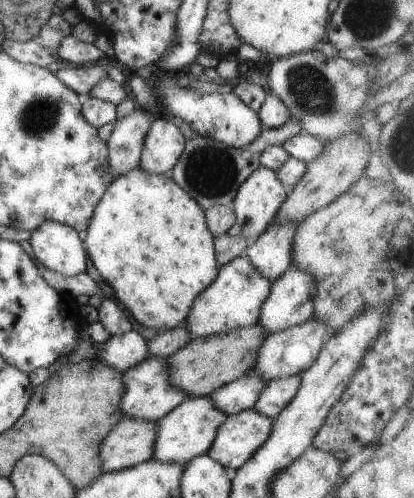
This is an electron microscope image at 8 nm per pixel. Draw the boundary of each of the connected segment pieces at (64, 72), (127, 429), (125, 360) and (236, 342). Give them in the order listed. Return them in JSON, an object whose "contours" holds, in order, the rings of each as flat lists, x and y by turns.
{"contours":[[[102,63,60,68,60,70,56,72,56,76,58,76,68,88,71,88,74,92,81,95,83,99,89,96,90,90,92,90,100,80,110,78]],[[123,417,100,444,102,473,136,466,154,454,158,421]],[[133,329,121,335,111,335,96,348,97,359,120,372,128,372,149,356,146,340]],[[259,323,232,330,230,334,216,334,208,338,191,339,186,346,167,358,172,386,184,390,188,397,209,396,221,386,252,372,258,350,267,337]]]}

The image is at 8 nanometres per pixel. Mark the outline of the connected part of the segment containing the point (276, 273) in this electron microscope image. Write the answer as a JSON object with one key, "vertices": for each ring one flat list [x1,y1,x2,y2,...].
{"vertices":[[300,222,271,224,245,249,250,262,270,284,293,264,292,243,298,226]]}

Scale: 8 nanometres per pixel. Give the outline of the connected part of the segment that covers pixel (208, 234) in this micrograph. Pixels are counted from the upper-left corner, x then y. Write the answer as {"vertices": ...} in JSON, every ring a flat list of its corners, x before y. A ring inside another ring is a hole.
{"vertices":[[139,166,130,170,128,174,124,176,118,176,108,186,108,190,104,192,100,202,94,209,94,214,90,219,90,224,86,229,86,238,84,238,84,246,87,250,88,256,90,256,94,266,97,268,100,276,112,287,116,293,116,298,120,301,122,306,128,309,128,312,146,328,152,328,158,332,167,331,171,328,180,326,186,320,192,303,195,298,214,282,216,275,218,274,220,265,216,260,216,252,214,250,214,239,211,230,208,228,205,210,194,200,191,196,188,196,171,177,170,173,149,173,146,170,142,170]]}

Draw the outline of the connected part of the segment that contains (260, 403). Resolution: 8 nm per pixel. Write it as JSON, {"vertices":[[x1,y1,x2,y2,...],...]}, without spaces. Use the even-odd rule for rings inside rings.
{"vertices":[[298,373,267,381,264,392,260,394,260,398,253,406,254,410,274,419,281,410,284,410,285,406,288,406,289,402,292,402,294,395,300,388,301,380,301,373]]}

